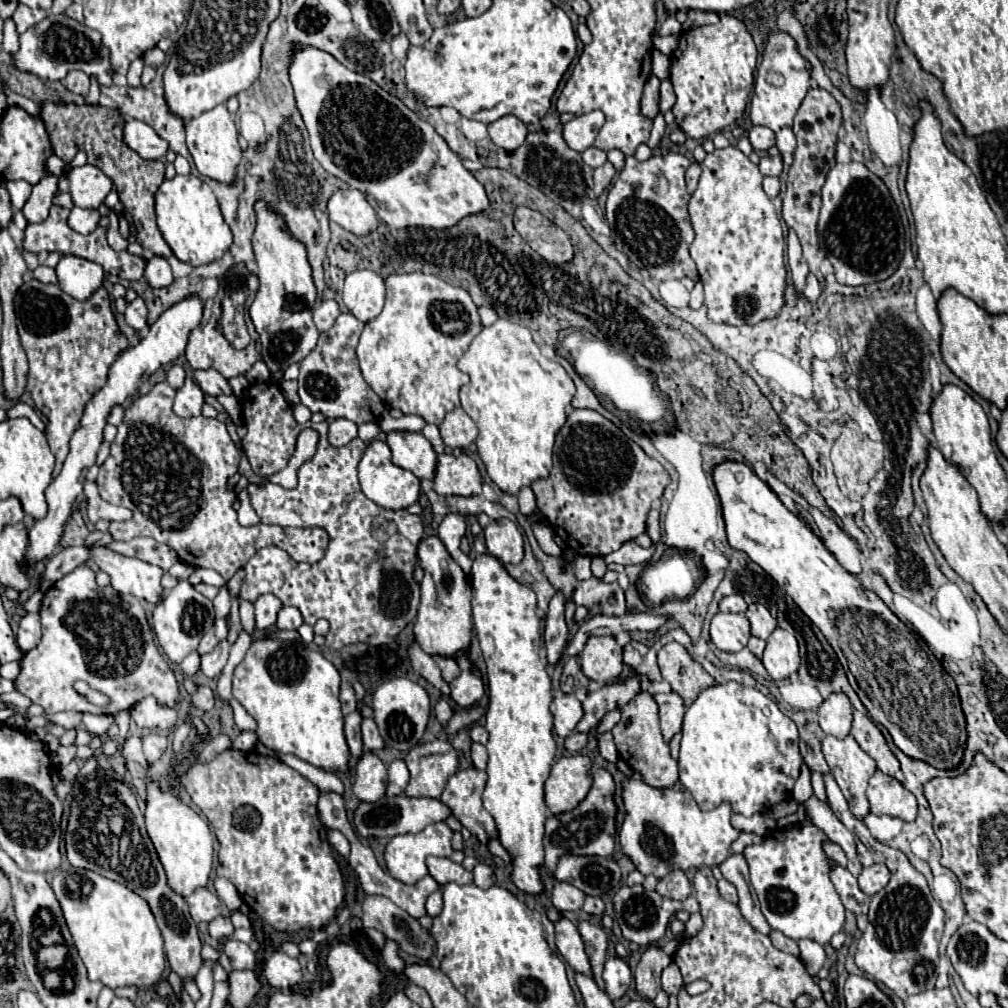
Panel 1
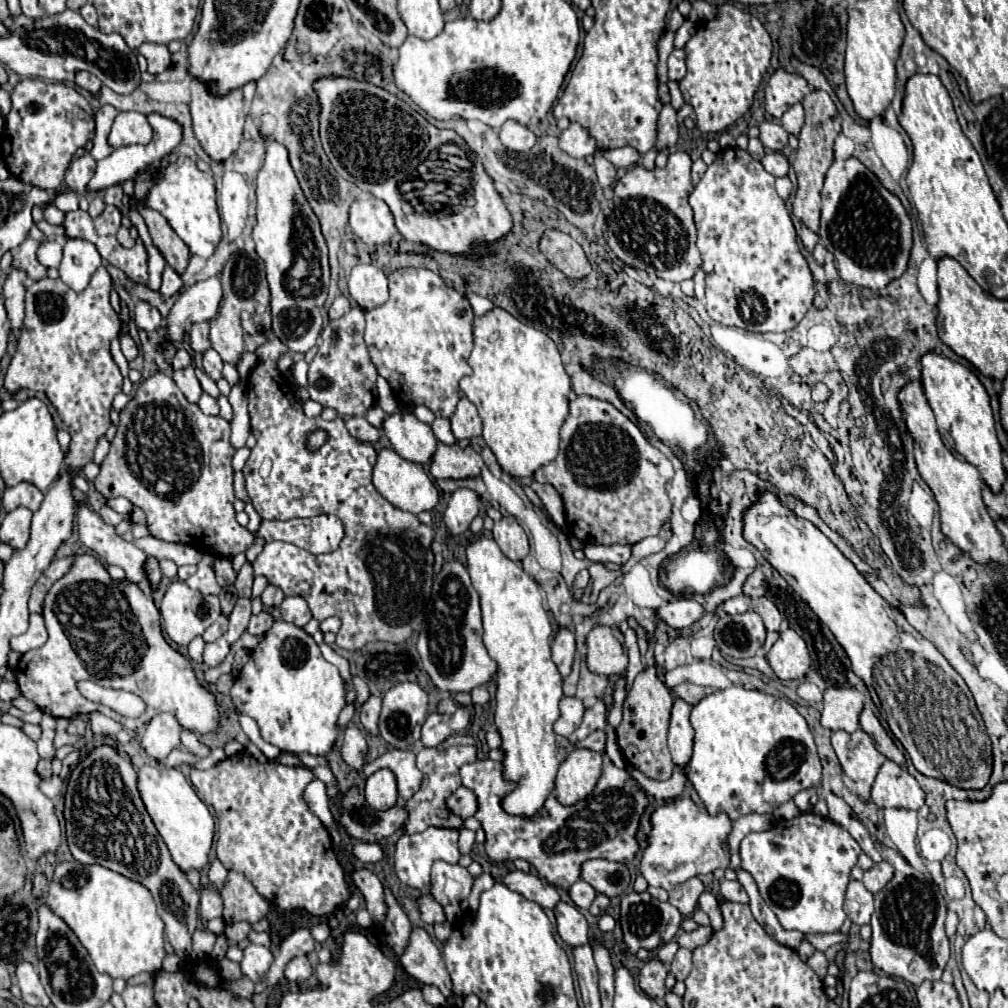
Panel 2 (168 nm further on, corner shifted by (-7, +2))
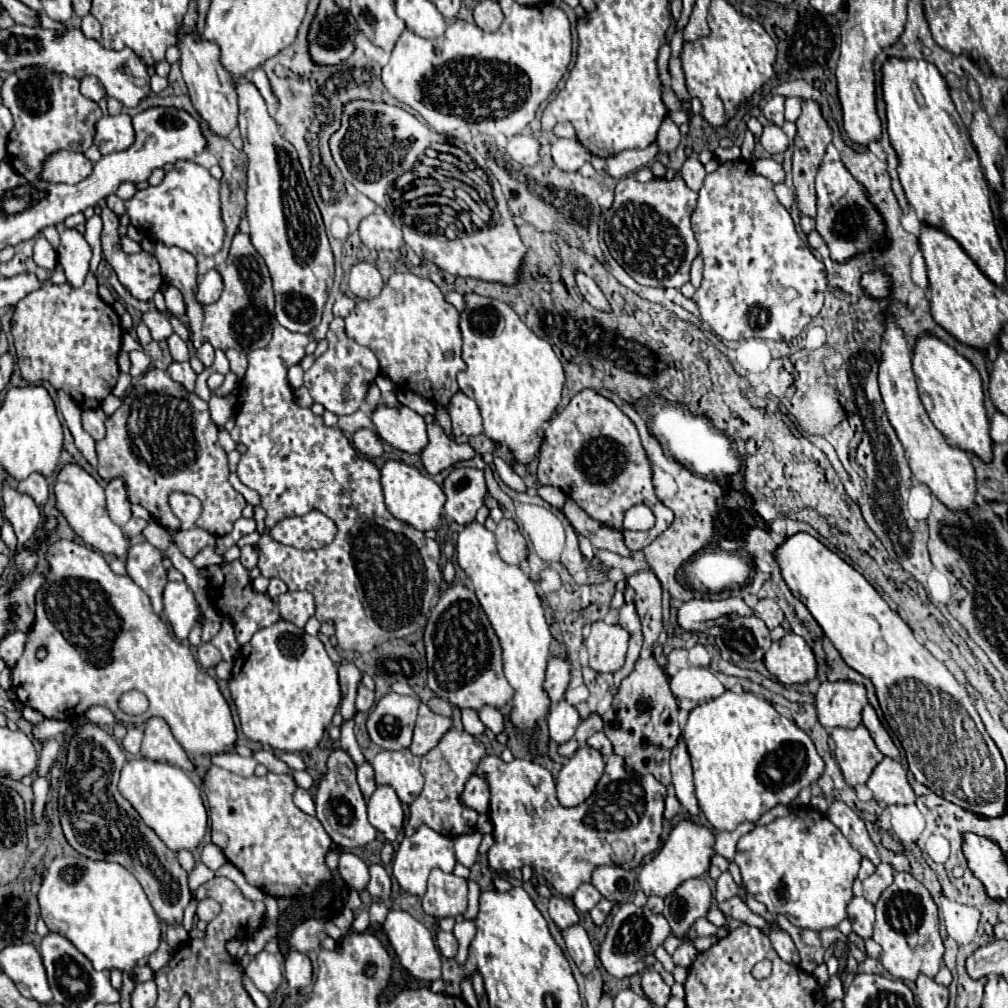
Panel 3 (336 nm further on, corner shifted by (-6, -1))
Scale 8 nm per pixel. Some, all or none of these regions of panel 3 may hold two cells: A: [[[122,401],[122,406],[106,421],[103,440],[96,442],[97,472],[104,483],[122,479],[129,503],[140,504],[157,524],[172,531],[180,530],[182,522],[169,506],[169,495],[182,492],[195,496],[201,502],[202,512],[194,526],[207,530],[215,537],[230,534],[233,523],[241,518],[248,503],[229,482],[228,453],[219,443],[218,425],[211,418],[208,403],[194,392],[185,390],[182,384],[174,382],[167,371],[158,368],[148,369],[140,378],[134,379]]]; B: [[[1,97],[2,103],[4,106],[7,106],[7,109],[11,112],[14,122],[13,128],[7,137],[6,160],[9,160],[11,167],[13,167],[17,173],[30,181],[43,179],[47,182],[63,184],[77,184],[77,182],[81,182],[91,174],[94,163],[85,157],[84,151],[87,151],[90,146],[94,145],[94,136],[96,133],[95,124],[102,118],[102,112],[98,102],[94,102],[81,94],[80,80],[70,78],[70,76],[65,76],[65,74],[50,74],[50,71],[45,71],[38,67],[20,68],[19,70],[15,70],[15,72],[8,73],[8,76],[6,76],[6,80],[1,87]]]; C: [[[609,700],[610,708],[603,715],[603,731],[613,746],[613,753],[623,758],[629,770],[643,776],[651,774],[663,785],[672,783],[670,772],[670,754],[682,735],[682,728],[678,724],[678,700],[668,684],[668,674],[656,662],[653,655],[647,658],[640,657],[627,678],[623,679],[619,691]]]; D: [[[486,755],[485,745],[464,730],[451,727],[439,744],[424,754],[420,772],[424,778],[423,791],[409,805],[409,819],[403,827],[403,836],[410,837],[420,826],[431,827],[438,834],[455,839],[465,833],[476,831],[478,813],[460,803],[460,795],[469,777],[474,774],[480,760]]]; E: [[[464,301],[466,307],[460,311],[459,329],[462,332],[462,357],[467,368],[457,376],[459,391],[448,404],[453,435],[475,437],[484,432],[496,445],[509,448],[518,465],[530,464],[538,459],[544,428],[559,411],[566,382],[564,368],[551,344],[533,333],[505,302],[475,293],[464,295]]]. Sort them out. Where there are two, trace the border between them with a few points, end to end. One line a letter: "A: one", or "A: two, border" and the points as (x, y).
A: one
B: two, border (83, 153), (69, 149), (56, 150), (43, 161), (39, 171), (40, 178)
C: one
D: one
E: two, border (459, 391), (462, 391), (476, 403), (484, 431)

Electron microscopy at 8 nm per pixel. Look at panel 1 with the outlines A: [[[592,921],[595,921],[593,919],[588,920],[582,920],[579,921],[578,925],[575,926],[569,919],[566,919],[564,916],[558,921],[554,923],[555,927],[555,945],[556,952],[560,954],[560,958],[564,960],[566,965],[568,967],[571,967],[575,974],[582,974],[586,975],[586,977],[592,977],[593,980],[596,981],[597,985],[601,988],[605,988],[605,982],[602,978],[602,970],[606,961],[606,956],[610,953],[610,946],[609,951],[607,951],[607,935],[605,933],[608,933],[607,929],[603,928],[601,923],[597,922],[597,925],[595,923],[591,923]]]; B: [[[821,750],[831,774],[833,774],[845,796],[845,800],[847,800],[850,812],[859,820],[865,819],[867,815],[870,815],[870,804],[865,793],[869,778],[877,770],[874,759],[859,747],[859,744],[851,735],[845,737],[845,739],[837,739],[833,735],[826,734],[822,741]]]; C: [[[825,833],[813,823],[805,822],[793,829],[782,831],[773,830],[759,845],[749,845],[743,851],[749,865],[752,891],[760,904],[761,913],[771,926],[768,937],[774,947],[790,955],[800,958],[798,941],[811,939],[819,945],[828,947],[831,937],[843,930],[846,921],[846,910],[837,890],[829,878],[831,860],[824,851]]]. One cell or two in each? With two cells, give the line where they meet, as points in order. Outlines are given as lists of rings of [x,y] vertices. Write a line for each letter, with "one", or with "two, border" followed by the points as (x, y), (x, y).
A: two, border (576, 926), (584, 943), (584, 950), (590, 960), (592, 977)
B: one
C: two, border (772, 930), (776, 929), (797, 942)

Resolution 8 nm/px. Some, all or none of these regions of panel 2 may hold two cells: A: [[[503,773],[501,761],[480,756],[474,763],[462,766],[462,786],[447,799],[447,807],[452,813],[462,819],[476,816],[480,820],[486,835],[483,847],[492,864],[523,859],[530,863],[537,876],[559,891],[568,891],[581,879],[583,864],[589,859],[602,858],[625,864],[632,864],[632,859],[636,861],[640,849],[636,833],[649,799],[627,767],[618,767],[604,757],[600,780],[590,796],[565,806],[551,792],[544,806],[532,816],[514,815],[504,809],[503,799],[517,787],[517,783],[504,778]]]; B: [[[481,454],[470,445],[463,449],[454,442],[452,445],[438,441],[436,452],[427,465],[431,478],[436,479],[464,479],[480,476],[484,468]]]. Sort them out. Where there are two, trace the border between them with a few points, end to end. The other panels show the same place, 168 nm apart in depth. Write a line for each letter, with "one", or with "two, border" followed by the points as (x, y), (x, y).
A: two, border (462, 785), (467, 786), (475, 794), (477, 801), (475, 815)
B: one

